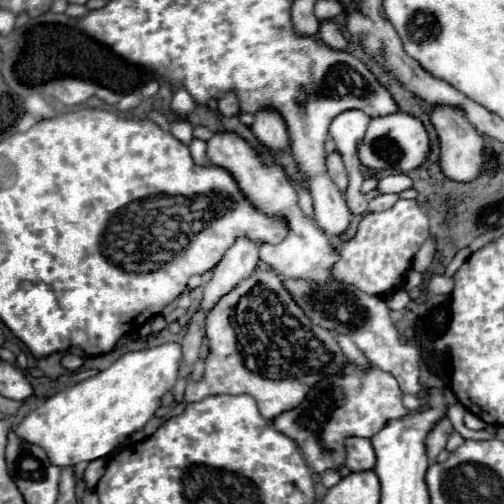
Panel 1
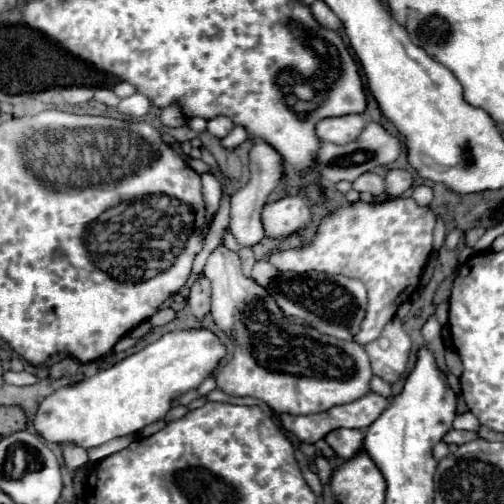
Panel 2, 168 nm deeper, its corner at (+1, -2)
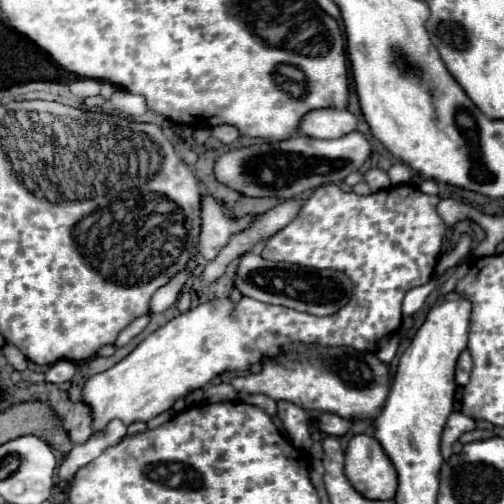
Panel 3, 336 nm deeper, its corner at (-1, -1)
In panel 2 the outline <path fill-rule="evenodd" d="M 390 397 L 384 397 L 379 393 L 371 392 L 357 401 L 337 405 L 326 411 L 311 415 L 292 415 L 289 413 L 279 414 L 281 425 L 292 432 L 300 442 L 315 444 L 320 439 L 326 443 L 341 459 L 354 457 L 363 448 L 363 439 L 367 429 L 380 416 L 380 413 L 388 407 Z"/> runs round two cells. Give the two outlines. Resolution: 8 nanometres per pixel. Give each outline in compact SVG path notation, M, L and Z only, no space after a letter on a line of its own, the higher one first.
M371 392L357 401L337 405L326 411L311 415L292 415L289 413L279 414L281 425L289 432L292 432L300 442L315 444L320 439L324 439L326 434L341 427L366 430L380 416L380 413L388 407L390 397L384 397L379 393Z
M341 427L330 431L324 439L337 456L346 460L363 448L364 435L363 430Z

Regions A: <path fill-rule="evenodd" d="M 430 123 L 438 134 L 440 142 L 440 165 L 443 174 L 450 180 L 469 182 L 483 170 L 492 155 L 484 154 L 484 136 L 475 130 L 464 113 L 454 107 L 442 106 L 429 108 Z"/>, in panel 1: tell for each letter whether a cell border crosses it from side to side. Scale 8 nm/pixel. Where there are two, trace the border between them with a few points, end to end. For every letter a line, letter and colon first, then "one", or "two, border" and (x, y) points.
A: one

